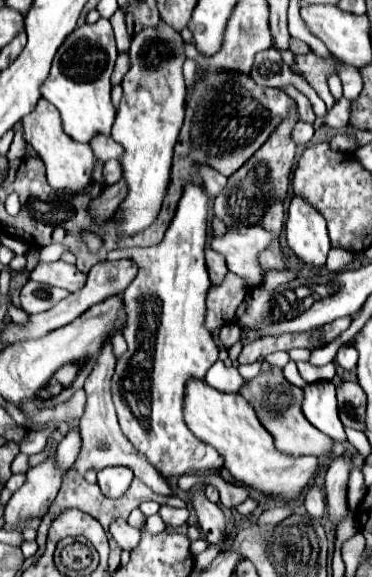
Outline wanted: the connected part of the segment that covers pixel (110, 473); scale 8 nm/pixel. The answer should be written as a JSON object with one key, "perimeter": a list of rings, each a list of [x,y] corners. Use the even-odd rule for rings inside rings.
{"perimeter":[[[105,467],[97,473],[97,483],[101,491],[111,499],[121,497],[129,489],[131,481],[133,481],[133,473],[127,467]]]}

